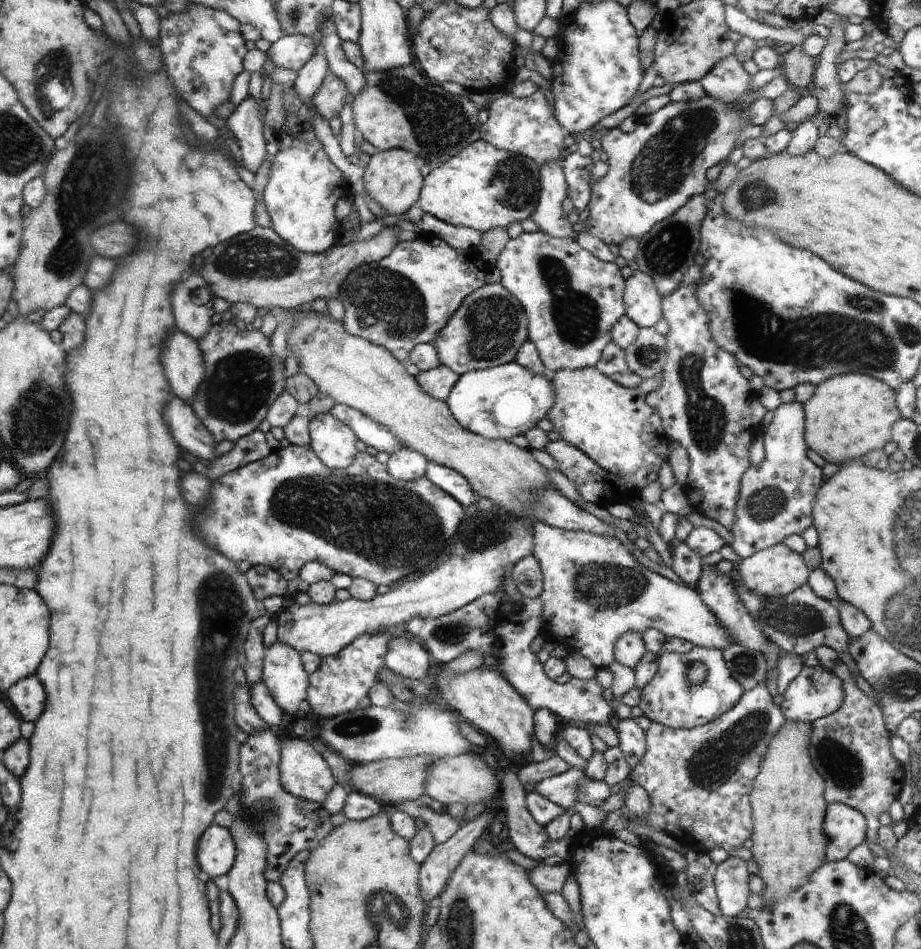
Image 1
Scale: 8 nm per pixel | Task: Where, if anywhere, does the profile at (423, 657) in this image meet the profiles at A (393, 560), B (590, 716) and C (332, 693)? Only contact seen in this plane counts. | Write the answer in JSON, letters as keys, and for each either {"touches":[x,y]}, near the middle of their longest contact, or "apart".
{"A":"apart","B":{"touches":[428,652]},"C":{"touches":[387,650]}}

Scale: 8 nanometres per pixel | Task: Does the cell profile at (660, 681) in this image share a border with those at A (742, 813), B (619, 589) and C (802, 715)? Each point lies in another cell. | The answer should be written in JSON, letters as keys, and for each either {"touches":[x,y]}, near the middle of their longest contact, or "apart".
{"A":{"touches":[700,724]},"B":{"touches":[707,647]},"C":"apart"}

